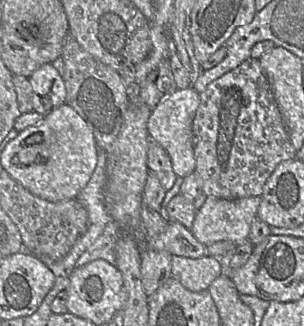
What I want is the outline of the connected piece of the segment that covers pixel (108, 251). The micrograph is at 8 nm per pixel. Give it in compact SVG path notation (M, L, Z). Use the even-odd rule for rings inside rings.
M117 222L107 224L102 234L76 261L74 269L103 259L116 266L116 245L123 230Z

